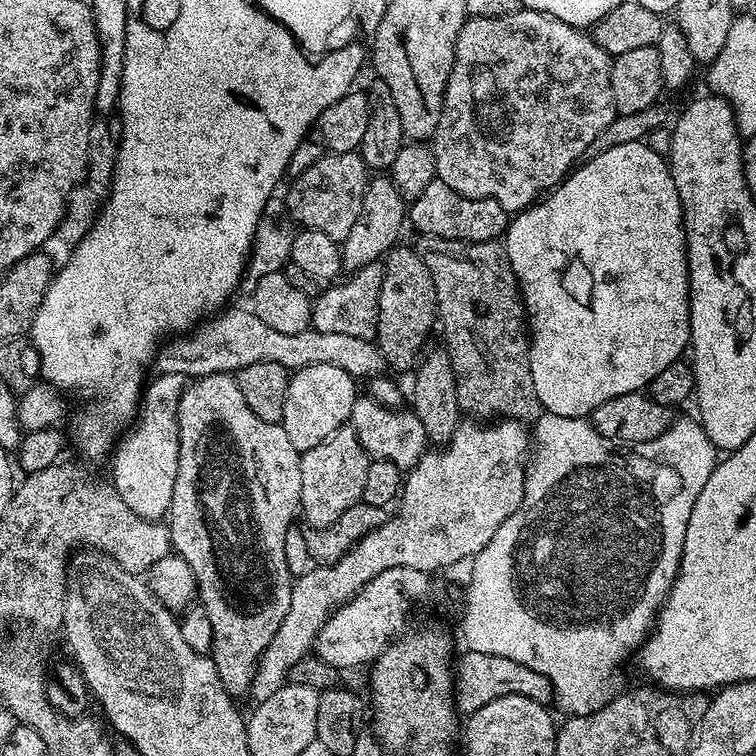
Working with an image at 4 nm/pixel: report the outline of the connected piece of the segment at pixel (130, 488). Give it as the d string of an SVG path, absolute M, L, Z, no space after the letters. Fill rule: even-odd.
M156 374L153 377L153 380L151 377L147 381L140 397L134 423L127 429L128 437L119 441L111 457L110 483L122 502L126 502L130 510L134 510L134 514L160 522L167 517L174 482L178 478L178 402L190 380L182 374Z

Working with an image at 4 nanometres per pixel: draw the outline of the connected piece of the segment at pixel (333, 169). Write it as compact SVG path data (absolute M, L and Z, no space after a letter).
M359 151L321 155L292 180L286 193L288 215L301 229L322 230L322 234L330 234L330 238L343 242L354 222L358 222L369 179L370 169Z

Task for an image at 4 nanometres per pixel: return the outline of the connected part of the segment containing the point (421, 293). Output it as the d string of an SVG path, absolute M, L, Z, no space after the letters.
M396 246L383 257L384 277L382 278L381 294L378 298L377 330L374 343L380 350L380 357L389 369L404 372L417 363L418 357L425 351L424 343L428 340L428 331L438 324L436 307L436 291L434 278L430 278L430 270L426 270L426 262L417 254L415 247L400 248Z

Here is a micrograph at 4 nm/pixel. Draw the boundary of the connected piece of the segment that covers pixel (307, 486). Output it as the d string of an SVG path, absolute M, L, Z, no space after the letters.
M351 426L334 430L330 438L318 442L306 450L300 458L302 466L302 498L300 506L302 516L314 528L325 528L330 522L338 522L350 506L361 503L362 485L366 482L369 455L358 442L356 431Z

